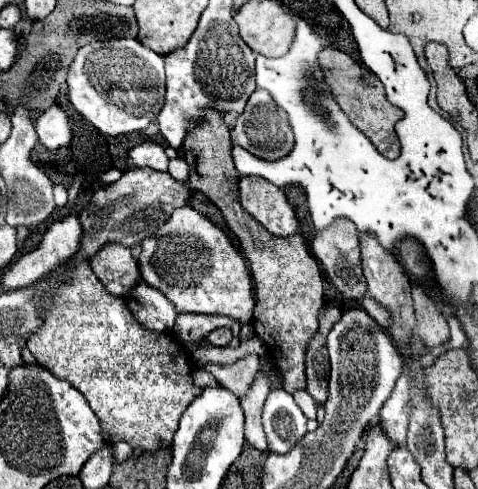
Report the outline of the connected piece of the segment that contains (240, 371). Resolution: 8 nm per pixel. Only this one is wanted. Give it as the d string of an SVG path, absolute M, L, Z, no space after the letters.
M246 356L230 366L204 366L226 390L236 394L238 398L246 396L246 392L252 388L256 374L260 370L260 358L258 356Z

